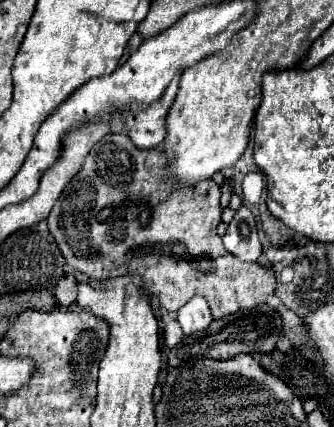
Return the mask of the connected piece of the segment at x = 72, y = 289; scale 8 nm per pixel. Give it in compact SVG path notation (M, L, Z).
M67 274L63 276L63 280L59 280L53 294L61 306L69 306L75 302L75 292L77 292L77 280L73 274Z

